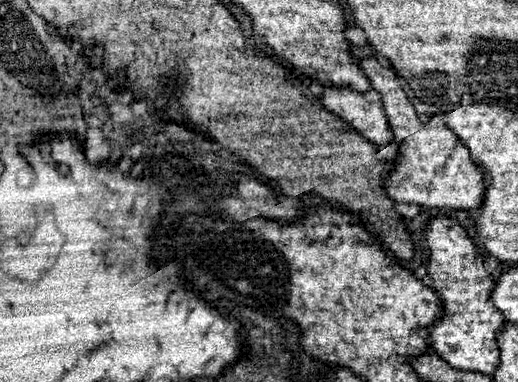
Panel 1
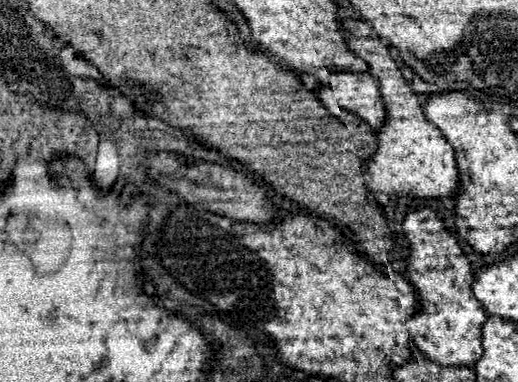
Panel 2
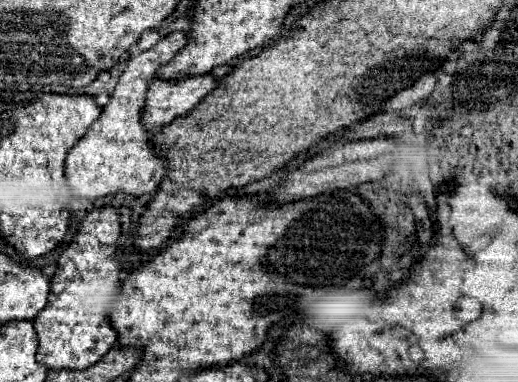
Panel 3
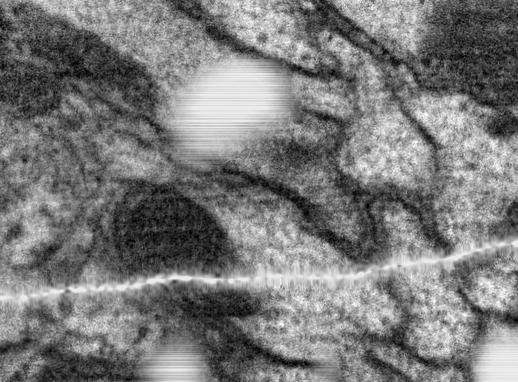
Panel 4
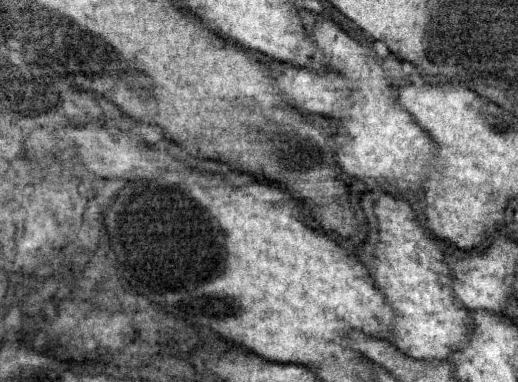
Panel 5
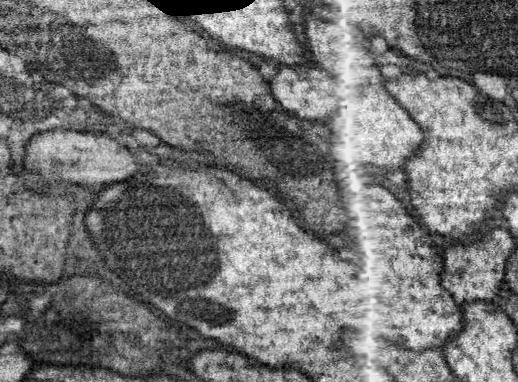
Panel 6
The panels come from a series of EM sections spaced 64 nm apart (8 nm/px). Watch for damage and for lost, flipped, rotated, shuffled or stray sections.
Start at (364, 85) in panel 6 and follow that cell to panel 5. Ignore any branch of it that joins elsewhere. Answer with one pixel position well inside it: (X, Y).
(376, 138)

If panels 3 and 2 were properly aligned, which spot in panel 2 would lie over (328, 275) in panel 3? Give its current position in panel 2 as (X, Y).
(191, 283)

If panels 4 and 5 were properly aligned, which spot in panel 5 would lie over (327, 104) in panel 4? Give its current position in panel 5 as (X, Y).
(332, 104)

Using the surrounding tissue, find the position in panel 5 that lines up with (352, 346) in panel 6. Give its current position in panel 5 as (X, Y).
(349, 341)

